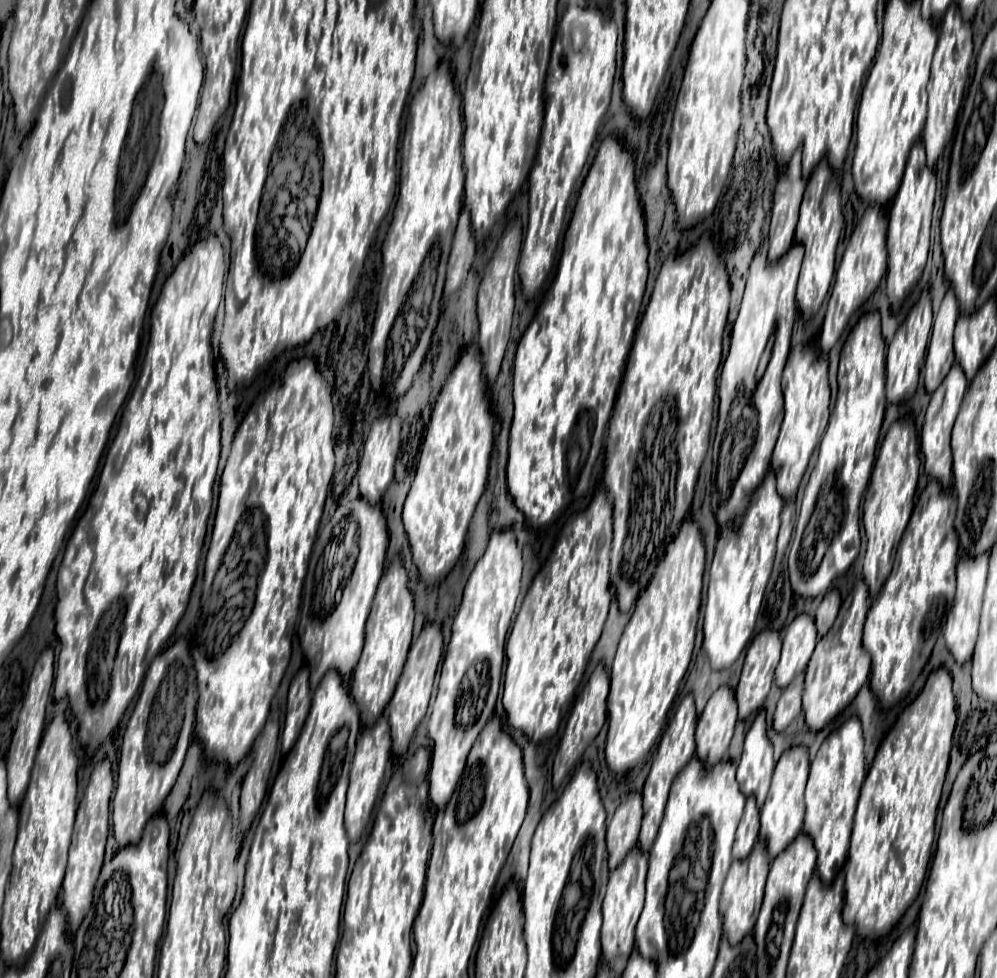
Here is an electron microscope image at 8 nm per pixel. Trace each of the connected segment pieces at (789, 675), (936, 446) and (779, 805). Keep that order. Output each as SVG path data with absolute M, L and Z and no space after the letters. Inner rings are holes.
M799 614L783 632L783 652L775 670L775 684L787 688L791 680L805 672L817 644L815 622L809 614Z
M955 364L951 368L951 372L947 374L947 378L943 380L943 384L933 392L931 404L929 404L927 414L925 414L925 424L923 424L923 430L921 430L921 452L925 454L925 472L927 472L929 478L935 478L943 486L943 490L947 490L953 482L953 472L951 472L951 428L953 428L955 418L957 418L963 394L967 392L967 386L969 386L969 382L967 382L961 366Z
M795 746L787 750L781 760L775 766L773 782L769 796L765 800L765 806L761 808L761 840L765 840L767 854L771 860L775 860L801 832L803 828L803 816L805 816L805 784L809 778L809 756L805 746Z

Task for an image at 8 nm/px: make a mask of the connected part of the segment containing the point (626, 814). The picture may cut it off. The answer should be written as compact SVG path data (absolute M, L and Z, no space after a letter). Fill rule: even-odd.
M631 792L625 802L617 808L611 824L607 826L607 850L609 850L609 870L615 870L623 858L637 846L641 828L641 796Z

